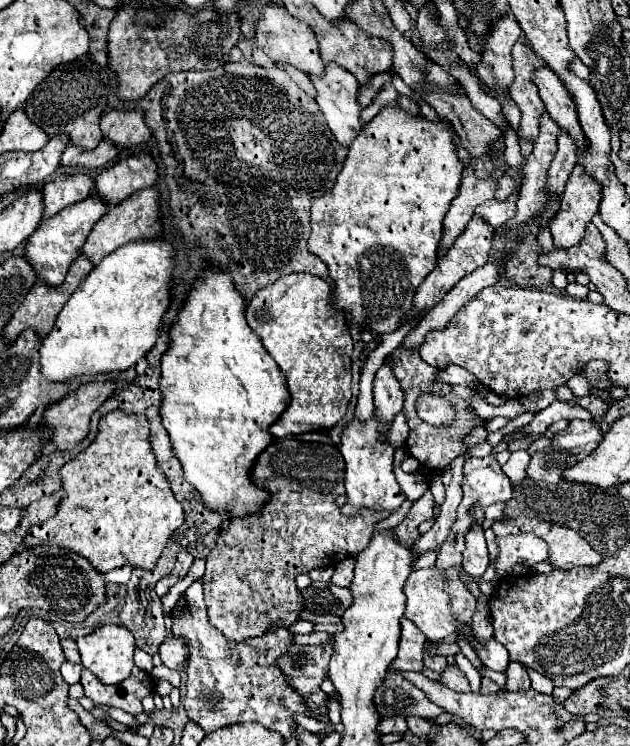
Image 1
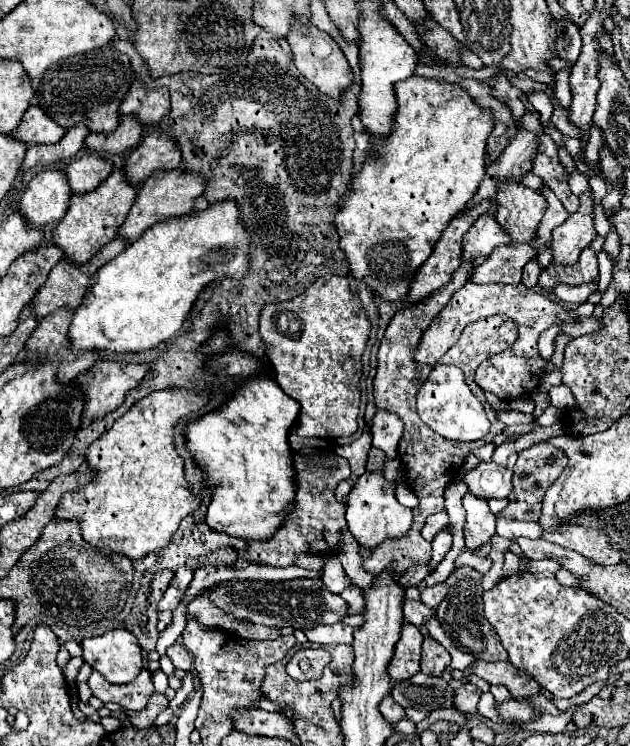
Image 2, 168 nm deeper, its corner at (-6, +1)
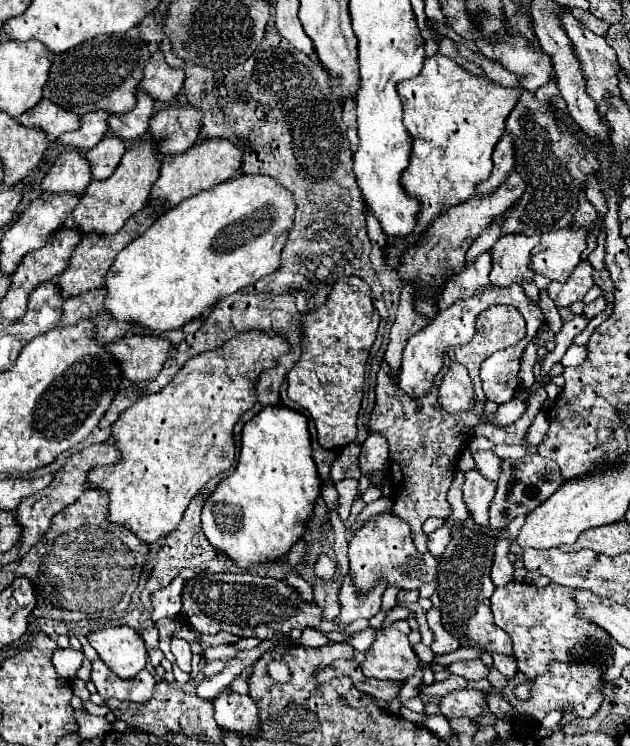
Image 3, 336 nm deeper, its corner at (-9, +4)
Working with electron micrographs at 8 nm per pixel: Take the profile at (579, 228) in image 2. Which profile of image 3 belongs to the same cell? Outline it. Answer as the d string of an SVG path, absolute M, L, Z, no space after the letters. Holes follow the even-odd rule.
M562 228L542 234L540 244L532 250L530 266L534 272L544 274L550 280L566 282L586 250L586 236L586 228Z

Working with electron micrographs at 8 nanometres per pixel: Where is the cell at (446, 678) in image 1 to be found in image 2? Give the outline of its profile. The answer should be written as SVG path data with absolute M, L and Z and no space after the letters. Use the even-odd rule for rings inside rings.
M467 683L455 691L455 709L459 709L461 713L475 715L479 697L481 697L481 689L473 683Z

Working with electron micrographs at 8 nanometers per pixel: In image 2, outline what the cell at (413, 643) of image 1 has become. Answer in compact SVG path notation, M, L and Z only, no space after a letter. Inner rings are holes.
M411 623L403 625L401 639L395 645L395 653L387 667L391 681L403 681L421 671L419 667L421 643L423 643L423 635L419 633L419 629Z

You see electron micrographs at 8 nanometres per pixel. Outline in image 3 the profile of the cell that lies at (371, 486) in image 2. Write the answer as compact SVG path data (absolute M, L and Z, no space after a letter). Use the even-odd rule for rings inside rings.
M390 510L370 516L348 542L350 572L354 576L356 588L368 592L376 580L384 578L388 586L398 586L402 590L420 588L424 582L436 580L436 558L432 554L420 554L410 538L410 526L406 520L394 516Z

